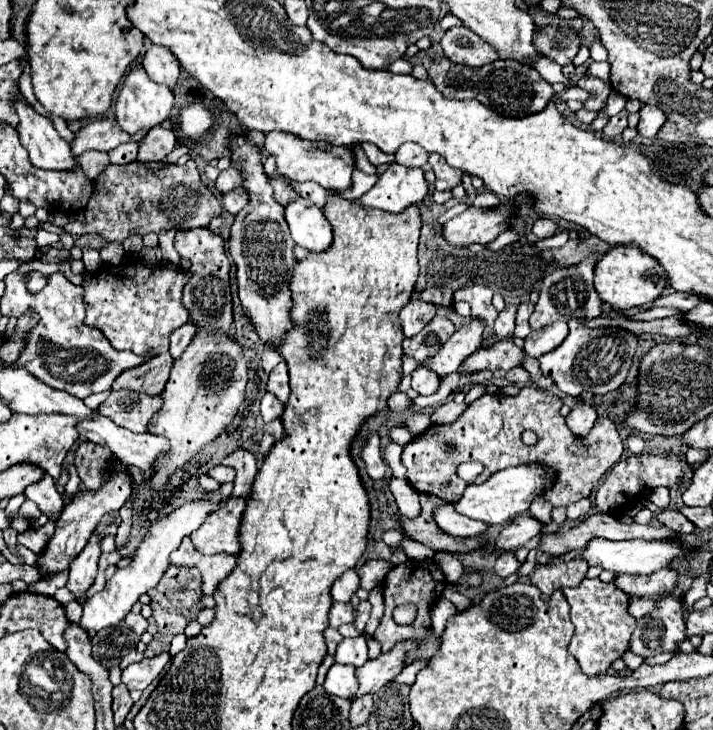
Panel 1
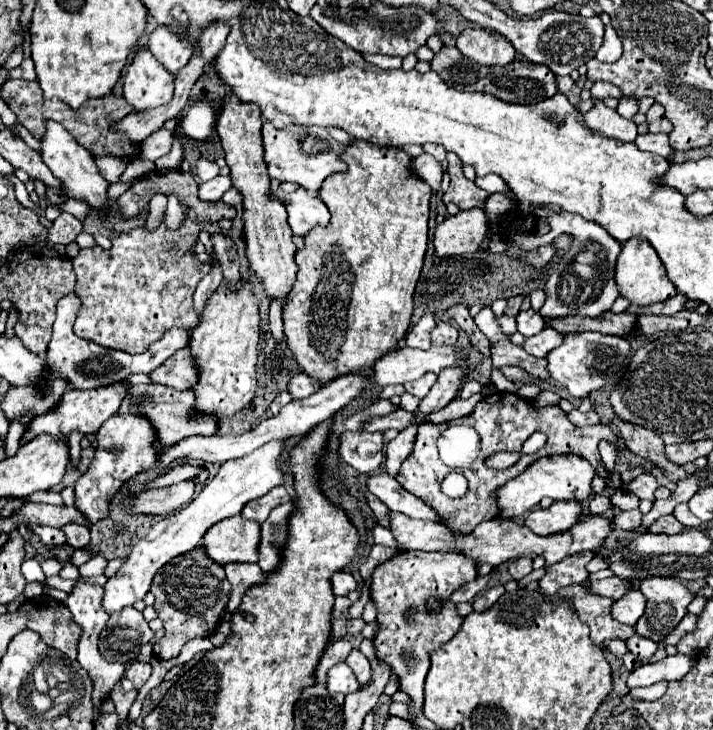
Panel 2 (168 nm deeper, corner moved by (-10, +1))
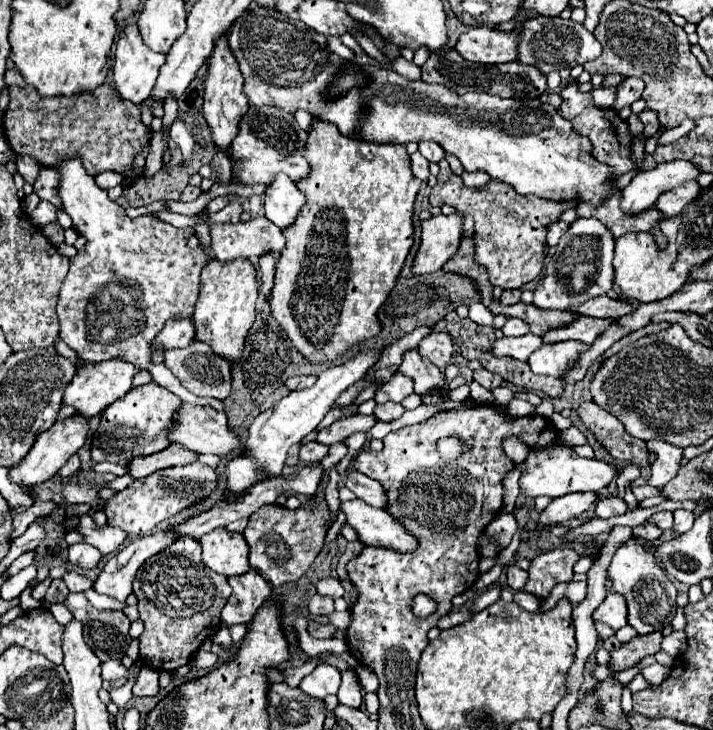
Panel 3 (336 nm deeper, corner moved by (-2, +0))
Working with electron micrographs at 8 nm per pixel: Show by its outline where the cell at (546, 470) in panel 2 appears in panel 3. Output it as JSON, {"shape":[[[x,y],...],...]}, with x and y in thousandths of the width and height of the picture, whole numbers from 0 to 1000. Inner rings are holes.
{"shape":[[[769,611],[766,616],[746,616],[746,622],[741,622],[738,638],[729,655],[729,671],[735,674],[735,666],[738,666],[743,679],[749,682],[752,679],[783,682],[783,679],[794,679],[802,674],[842,674],[844,668],[856,666],[864,649],[867,649],[867,641],[847,630],[813,627],[797,611]],[[735,647],[743,647],[743,649],[735,652]],[[735,655],[741,655],[738,663],[735,663]]]}

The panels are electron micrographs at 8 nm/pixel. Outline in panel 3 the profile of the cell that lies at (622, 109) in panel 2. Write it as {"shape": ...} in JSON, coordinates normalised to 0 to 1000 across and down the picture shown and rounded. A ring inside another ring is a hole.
{"shape":[[[878,107],[864,126],[864,140],[861,140],[861,151],[872,151],[875,145],[884,145],[886,140],[898,137],[903,123],[903,112],[898,107]]]}

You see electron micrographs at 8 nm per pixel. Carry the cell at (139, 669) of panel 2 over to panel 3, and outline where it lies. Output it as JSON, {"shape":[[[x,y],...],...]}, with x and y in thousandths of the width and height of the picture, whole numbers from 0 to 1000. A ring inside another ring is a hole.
{"shape":[[[154,904],[154,907],[143,907],[140,910],[140,923],[143,923],[143,932],[154,934],[154,932],[171,932],[171,929],[182,929],[185,923],[191,923],[191,915],[185,912],[182,918],[177,918],[171,912],[168,904]]]}

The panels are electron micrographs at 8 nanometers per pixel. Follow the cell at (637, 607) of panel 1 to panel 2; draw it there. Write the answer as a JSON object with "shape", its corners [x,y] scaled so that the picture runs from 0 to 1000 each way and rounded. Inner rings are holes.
{"shape":[[[886,807],[881,815],[875,815],[872,821],[867,821],[858,832],[858,842],[861,848],[878,853],[878,856],[892,856],[892,851],[900,845],[906,832],[906,821],[900,818],[900,812],[895,807]]]}

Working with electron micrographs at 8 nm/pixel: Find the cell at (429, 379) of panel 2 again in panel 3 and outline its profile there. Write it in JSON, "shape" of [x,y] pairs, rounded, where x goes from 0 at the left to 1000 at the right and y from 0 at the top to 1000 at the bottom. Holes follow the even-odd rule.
{"shape":[[[555,510],[541,526],[536,526],[527,537],[527,553],[539,553],[539,551],[564,551],[572,540],[581,537],[581,523],[567,515],[564,510]]]}

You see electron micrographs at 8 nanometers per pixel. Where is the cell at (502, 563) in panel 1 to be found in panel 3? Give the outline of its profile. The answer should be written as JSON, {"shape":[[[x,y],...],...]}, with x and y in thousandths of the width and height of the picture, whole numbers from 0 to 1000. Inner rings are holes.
{"shape":[[[712,773],[712,775],[710,775],[710,797],[712,797],[712,803],[715,803],[718,808],[732,808],[735,800],[738,800],[738,795],[741,795],[741,784],[729,781],[729,778],[721,775],[721,773]]]}

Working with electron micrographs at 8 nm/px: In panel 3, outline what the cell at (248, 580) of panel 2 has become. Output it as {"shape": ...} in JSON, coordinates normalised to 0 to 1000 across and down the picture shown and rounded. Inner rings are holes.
{"shape":[[[351,781],[348,786],[339,786],[339,789],[328,789],[320,797],[325,803],[325,814],[317,830],[311,833],[311,852],[317,858],[351,855],[362,833],[381,814],[379,803],[359,781]]]}

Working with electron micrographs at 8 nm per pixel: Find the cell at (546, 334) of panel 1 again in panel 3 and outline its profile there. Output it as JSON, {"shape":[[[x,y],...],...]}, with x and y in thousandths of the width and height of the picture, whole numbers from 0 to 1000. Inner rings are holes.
{"shape":[[[738,458],[729,463],[696,463],[690,468],[690,485],[696,490],[724,490],[729,496],[738,496],[749,479],[760,474],[760,463],[749,458]]]}

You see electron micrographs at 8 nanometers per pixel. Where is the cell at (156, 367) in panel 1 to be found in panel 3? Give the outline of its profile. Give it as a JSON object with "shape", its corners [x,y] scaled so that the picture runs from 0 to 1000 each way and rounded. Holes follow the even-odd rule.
{"shape":[[[269,466],[266,474],[261,474],[261,477],[233,479],[230,499],[252,521],[252,526],[275,542],[292,542],[292,545],[314,548],[323,540],[323,526],[325,526],[323,496],[317,496],[317,490],[306,490],[306,485],[300,485],[295,479],[295,474],[289,474],[286,468]]]}

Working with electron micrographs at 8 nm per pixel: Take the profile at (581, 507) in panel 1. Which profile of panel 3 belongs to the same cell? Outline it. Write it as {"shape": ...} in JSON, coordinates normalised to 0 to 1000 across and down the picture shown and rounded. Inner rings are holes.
{"shape":[[[847,679],[833,693],[833,704],[839,710],[858,710],[858,707],[870,707],[878,701],[881,701],[881,690],[870,679]]]}

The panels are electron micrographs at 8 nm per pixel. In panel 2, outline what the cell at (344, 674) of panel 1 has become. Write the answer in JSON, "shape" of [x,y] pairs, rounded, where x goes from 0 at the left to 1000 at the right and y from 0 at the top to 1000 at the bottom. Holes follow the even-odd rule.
{"shape":[[[474,908],[460,919],[460,944],[463,944],[463,949],[488,952],[488,949],[499,947],[502,941],[505,941],[502,930],[496,927],[496,919],[485,908]]]}

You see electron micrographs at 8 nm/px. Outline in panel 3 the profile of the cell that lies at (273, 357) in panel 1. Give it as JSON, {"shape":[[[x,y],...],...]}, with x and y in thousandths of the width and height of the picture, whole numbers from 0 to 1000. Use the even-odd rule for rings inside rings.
{"shape":[[[376,345],[365,351],[365,375],[367,375],[367,400],[373,405],[379,405],[381,389],[384,389],[384,364],[390,359],[390,348],[387,345]]]}

